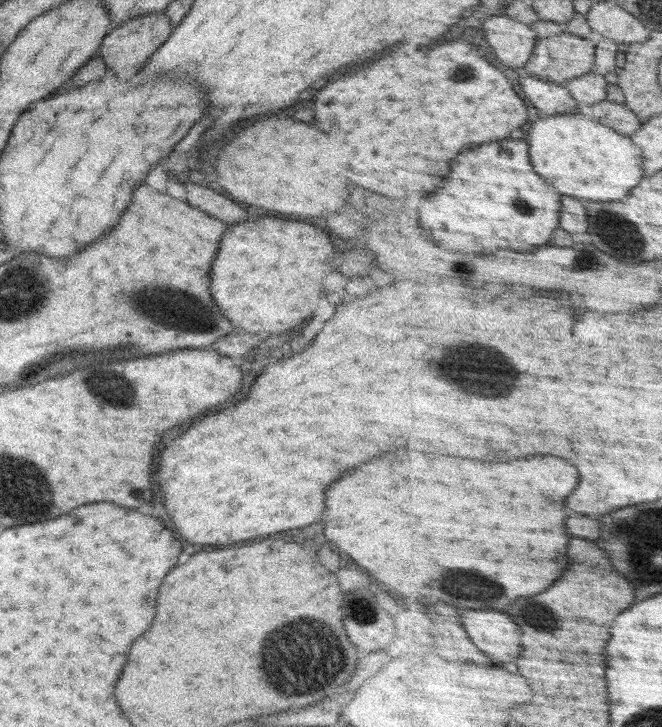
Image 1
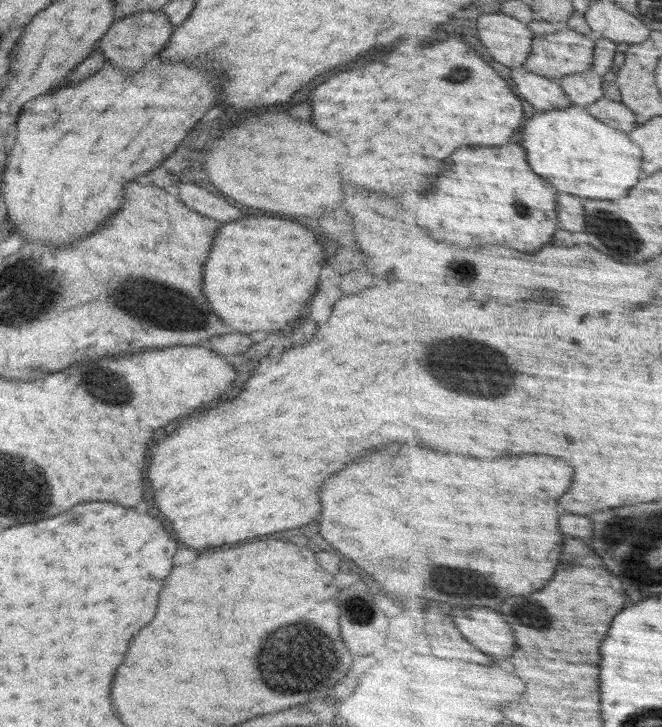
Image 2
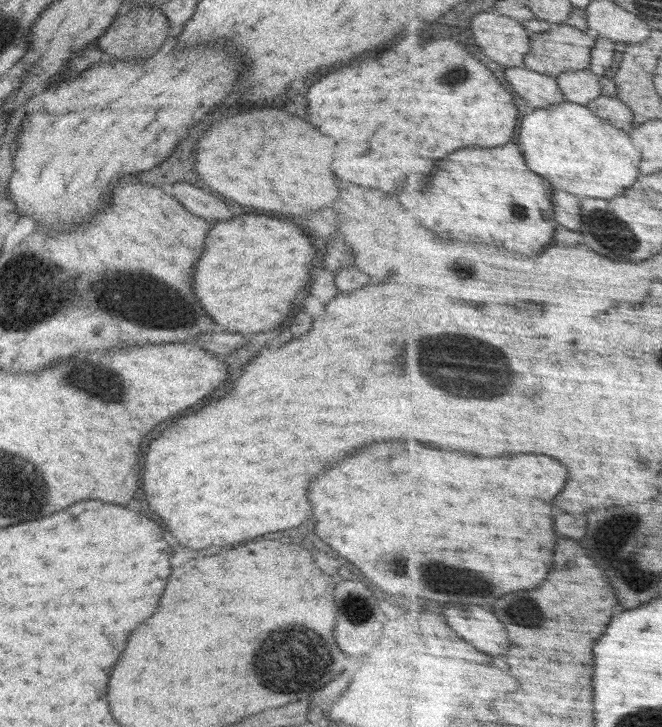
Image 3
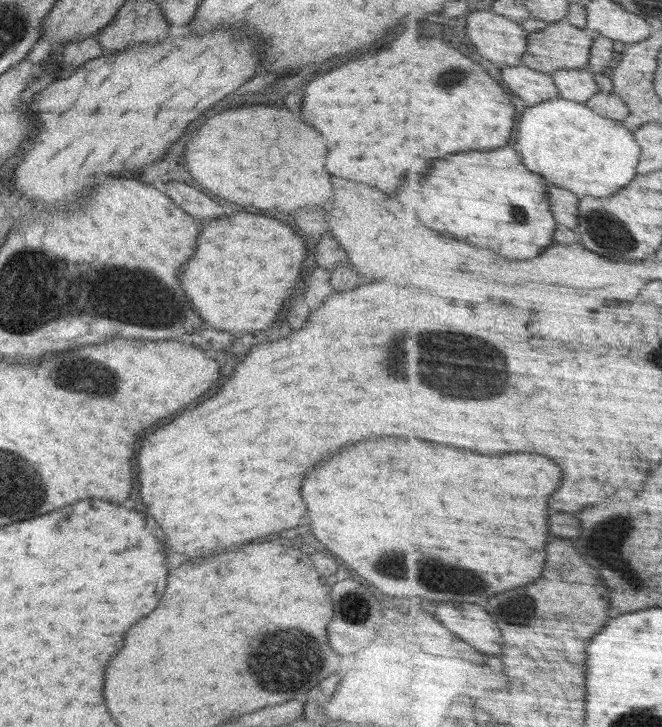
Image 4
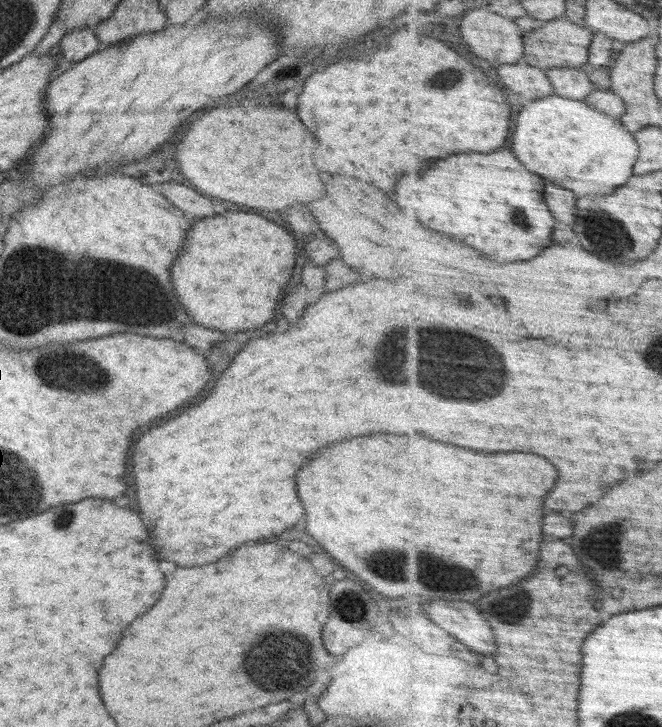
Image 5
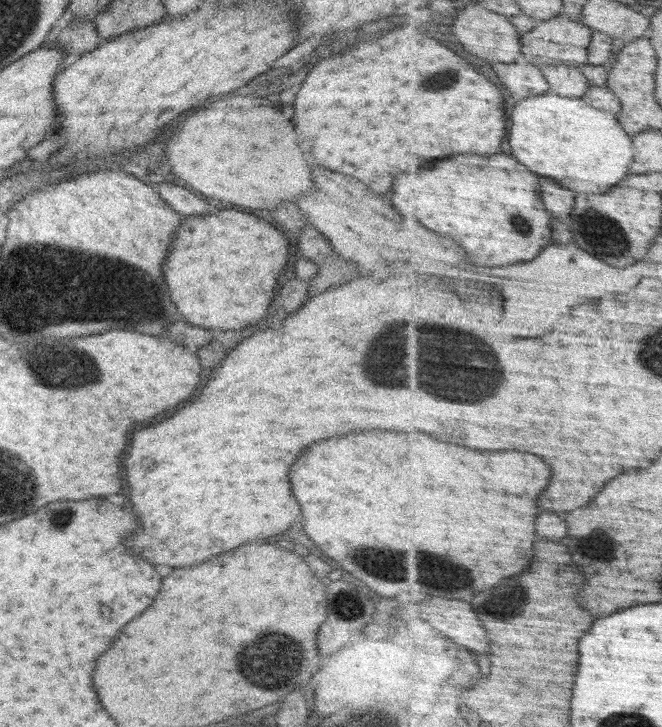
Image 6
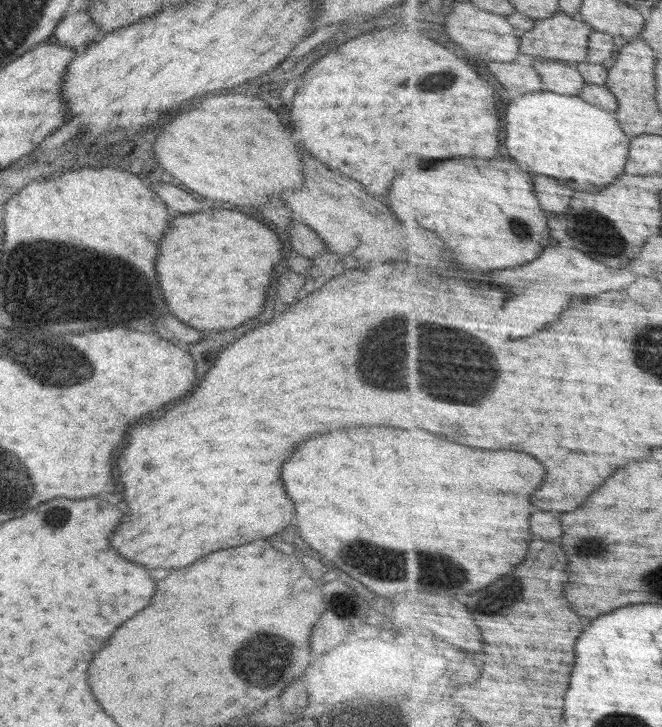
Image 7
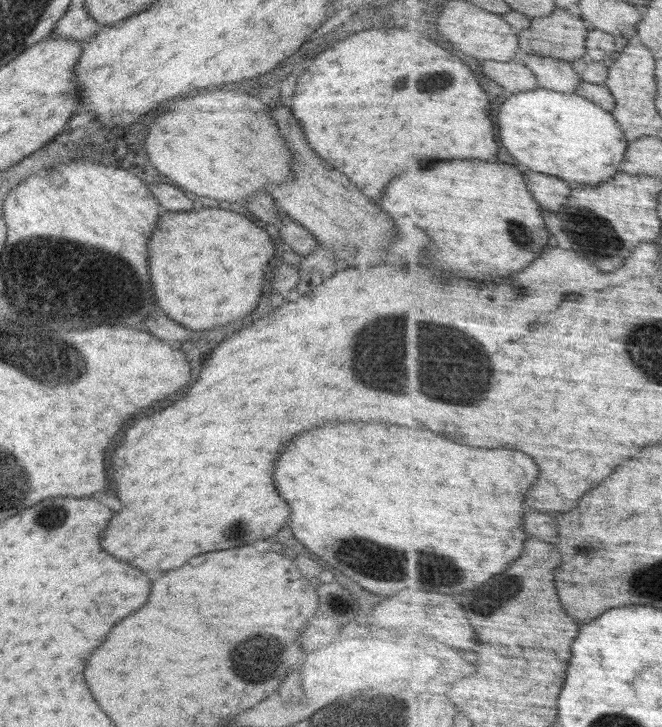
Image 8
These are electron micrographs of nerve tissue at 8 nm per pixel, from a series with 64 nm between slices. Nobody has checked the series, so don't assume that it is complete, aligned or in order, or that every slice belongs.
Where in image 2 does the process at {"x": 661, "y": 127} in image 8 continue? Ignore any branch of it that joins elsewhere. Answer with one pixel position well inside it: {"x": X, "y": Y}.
{"x": 638, "y": 80}

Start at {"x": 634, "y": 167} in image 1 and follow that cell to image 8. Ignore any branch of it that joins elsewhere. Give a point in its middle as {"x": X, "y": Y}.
{"x": 560, "y": 132}

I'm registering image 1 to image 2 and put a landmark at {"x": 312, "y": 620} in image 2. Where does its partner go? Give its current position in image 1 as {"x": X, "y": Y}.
{"x": 312, "y": 620}

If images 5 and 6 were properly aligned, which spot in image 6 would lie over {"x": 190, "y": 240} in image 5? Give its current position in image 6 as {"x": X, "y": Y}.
{"x": 190, "y": 240}

